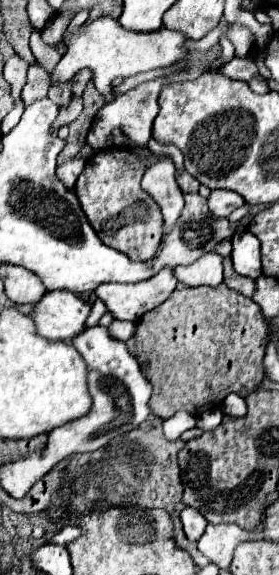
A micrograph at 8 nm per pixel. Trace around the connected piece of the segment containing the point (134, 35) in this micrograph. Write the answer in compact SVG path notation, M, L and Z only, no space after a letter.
M101 16L99 20L81 26L73 36L67 40L67 54L63 54L61 62L51 72L51 84L61 84L71 80L79 70L89 68L93 70L97 90L103 92L105 102L113 100L111 94L111 80L117 76L135 76L139 72L167 68L187 58L185 36L175 30L161 28L161 32L149 32L149 36L141 32L129 32L121 28L121 24L109 16Z

